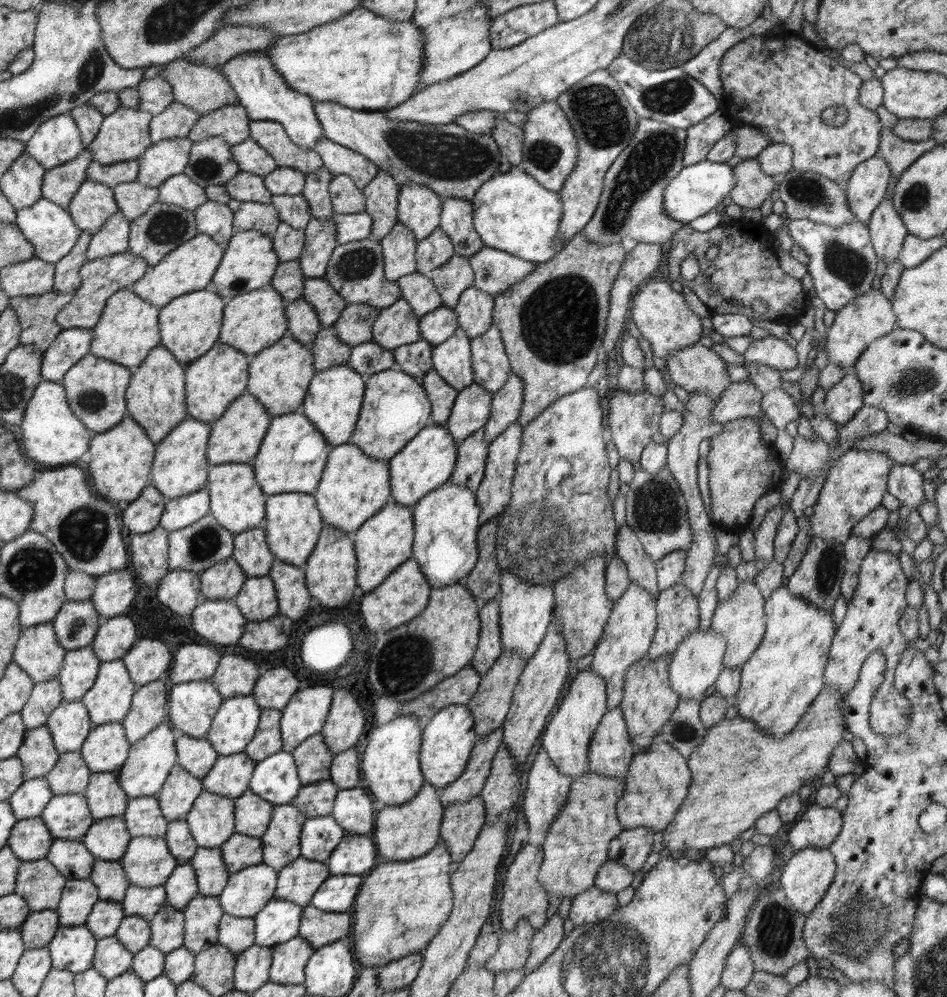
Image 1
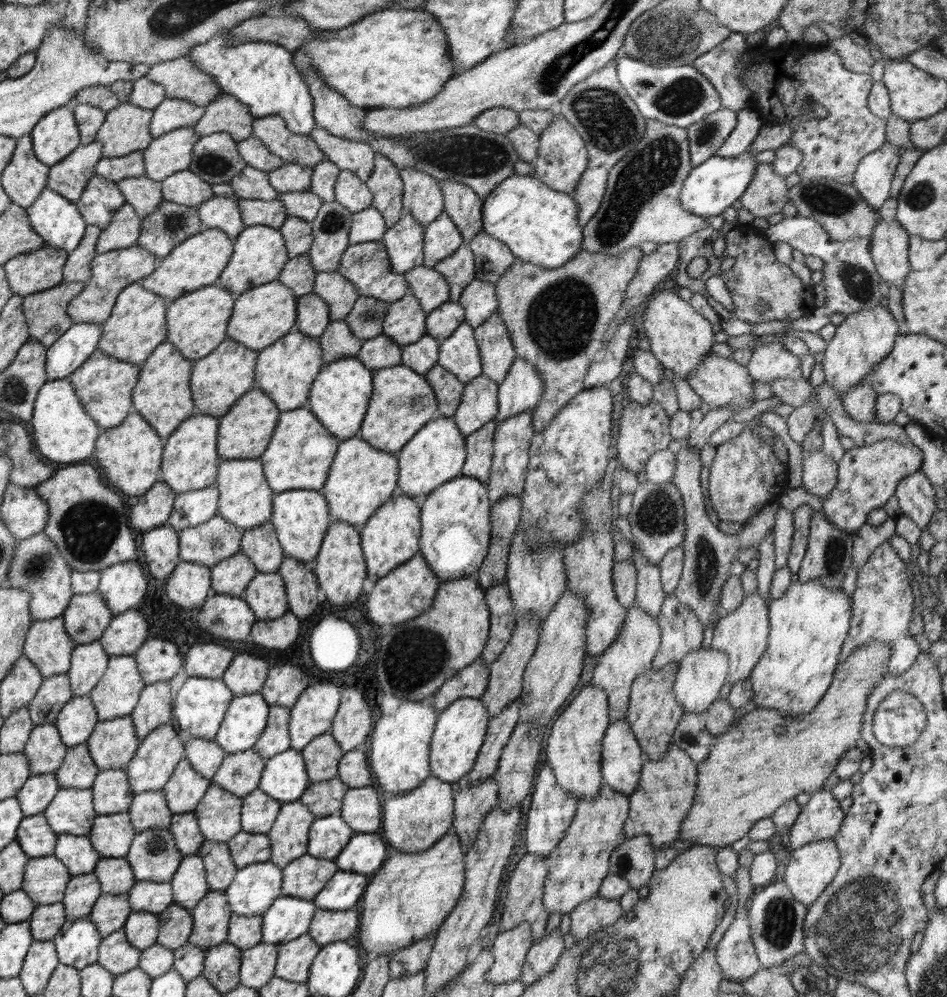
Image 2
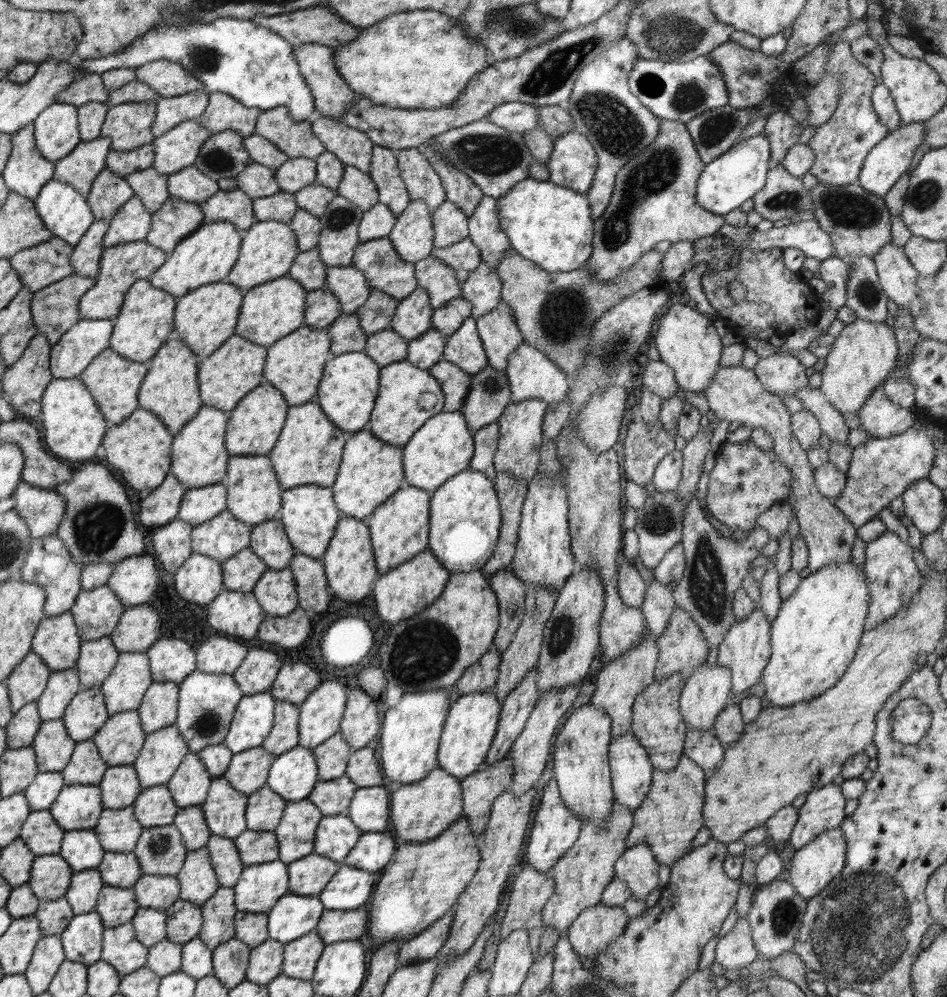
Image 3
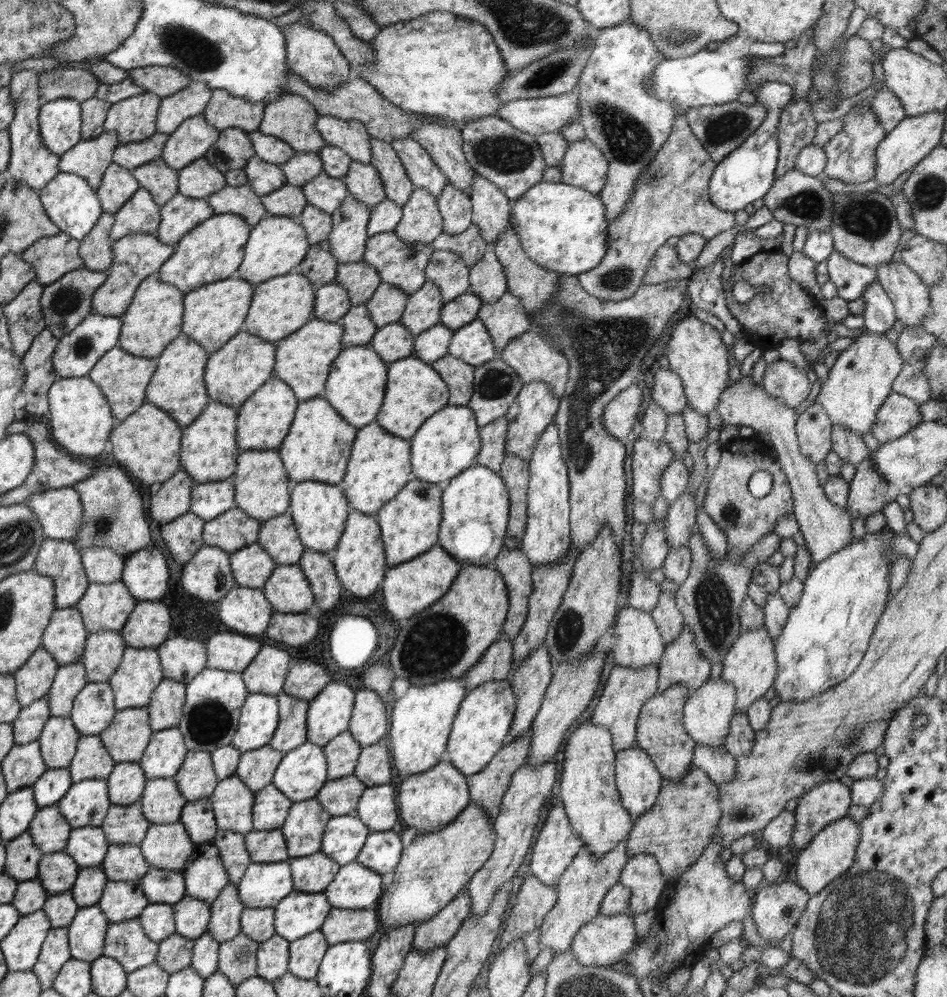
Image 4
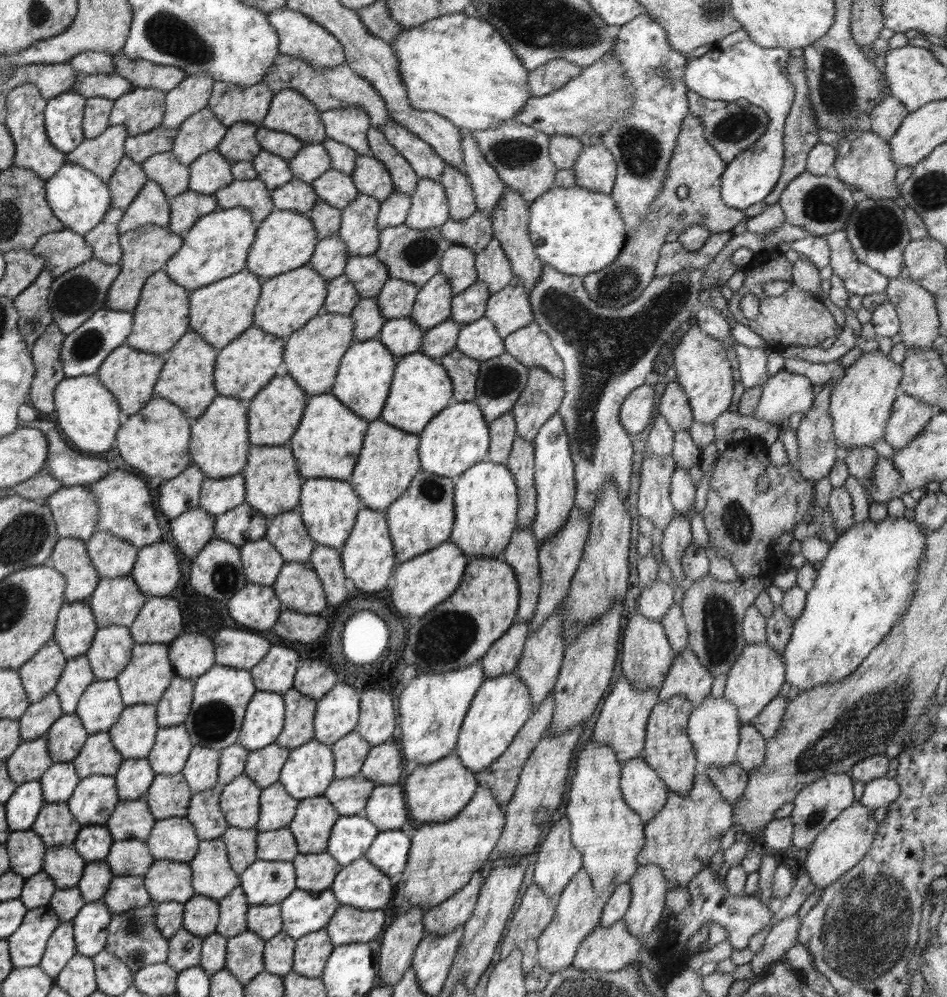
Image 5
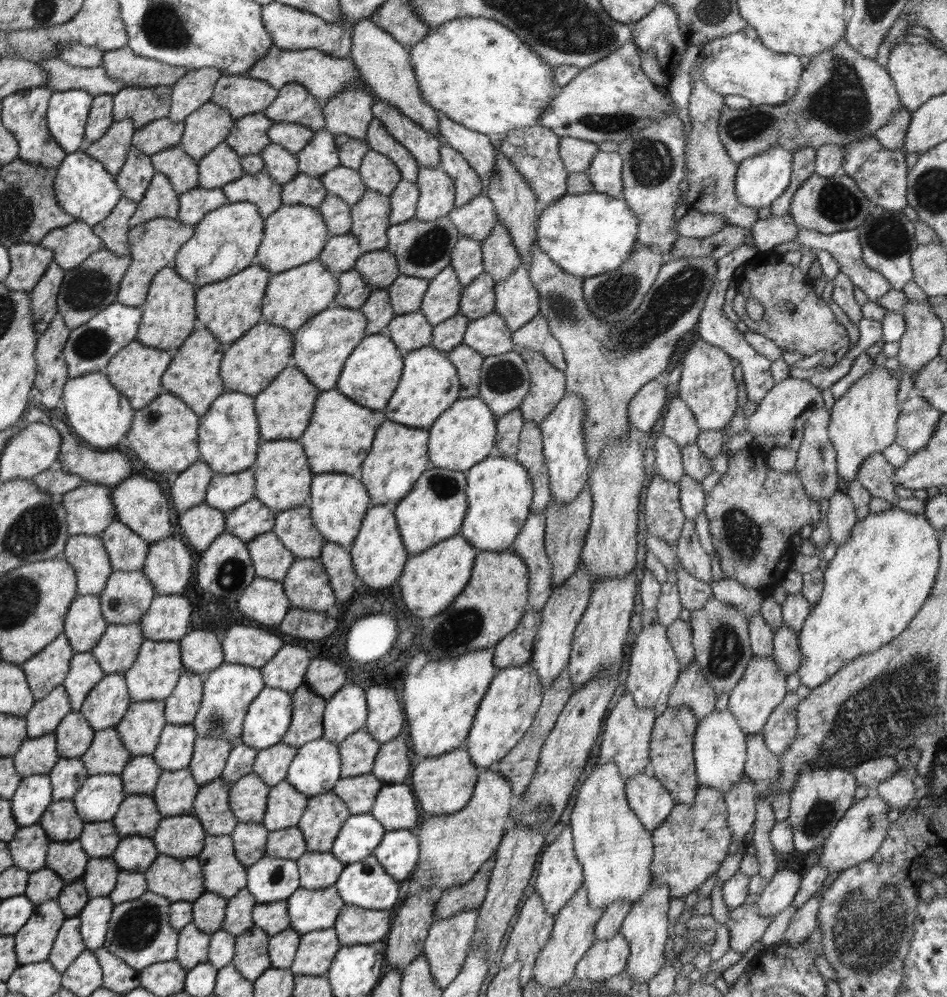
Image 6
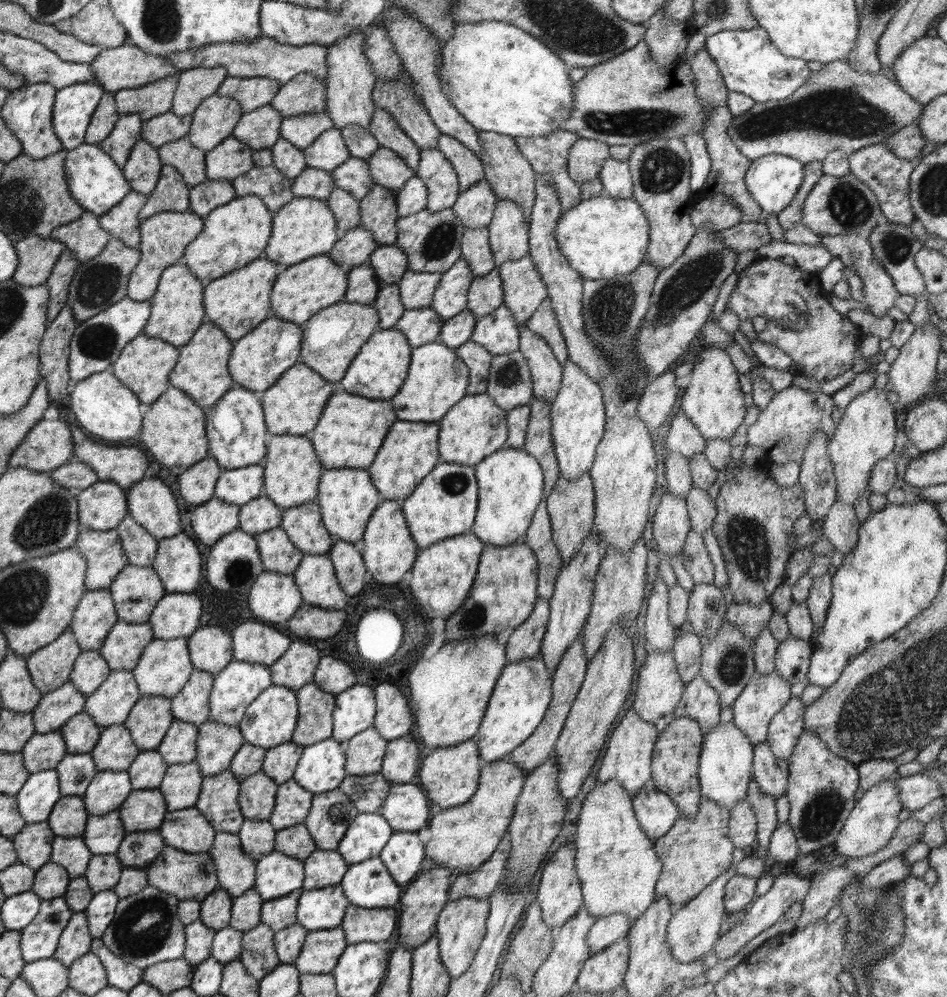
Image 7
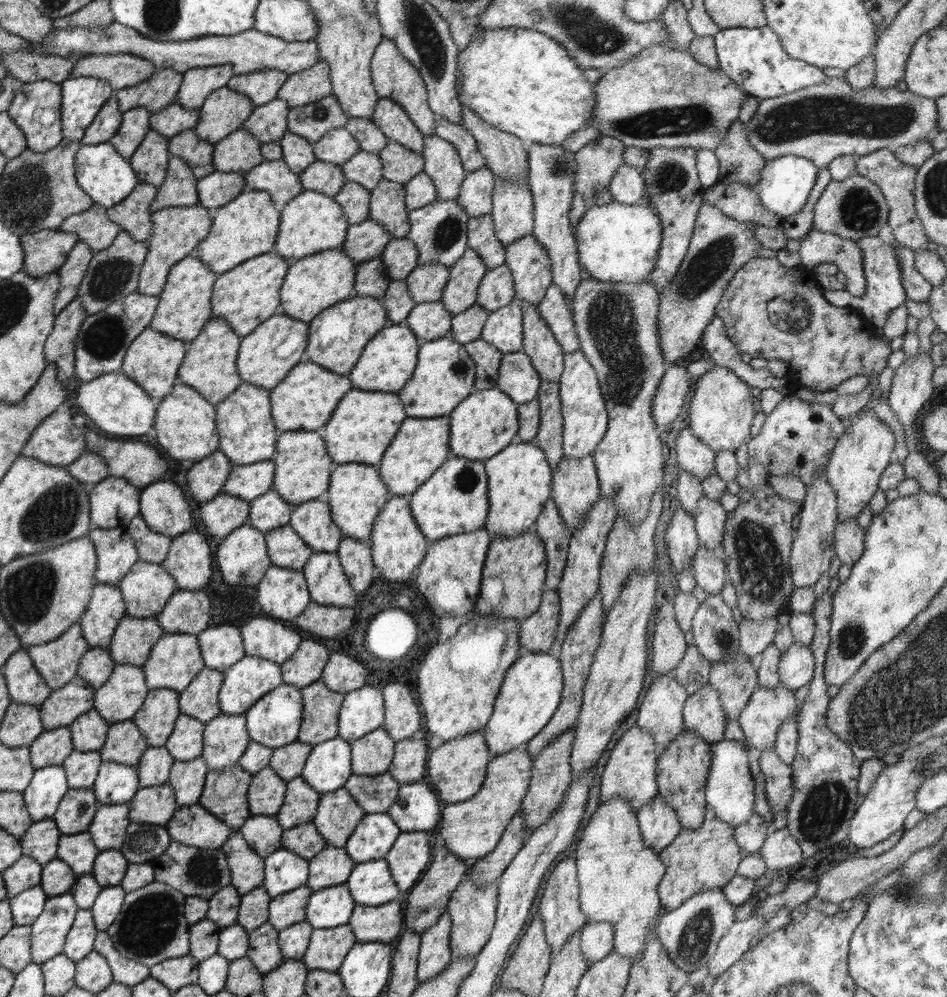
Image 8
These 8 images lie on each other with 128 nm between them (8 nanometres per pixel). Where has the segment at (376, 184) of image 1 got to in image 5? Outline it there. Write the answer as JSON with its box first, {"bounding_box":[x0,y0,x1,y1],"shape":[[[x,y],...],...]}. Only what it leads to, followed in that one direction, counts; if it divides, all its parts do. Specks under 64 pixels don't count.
{"bounding_box":[367,127,419,195],"shape":[[[374,127],[368,130],[367,142],[371,150],[370,155],[377,158],[388,169],[395,190],[411,195],[417,187],[419,178],[410,163],[388,143],[383,132]]]}

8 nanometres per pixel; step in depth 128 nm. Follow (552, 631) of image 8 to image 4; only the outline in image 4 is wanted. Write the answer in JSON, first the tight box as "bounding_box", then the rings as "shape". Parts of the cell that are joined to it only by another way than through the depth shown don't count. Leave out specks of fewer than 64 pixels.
{"bounding_box":[466,634,513,690],"shape":[[[500,634],[500,637],[486,649],[481,659],[467,671],[466,689],[473,690],[492,680],[506,680],[512,663],[513,639]]]}

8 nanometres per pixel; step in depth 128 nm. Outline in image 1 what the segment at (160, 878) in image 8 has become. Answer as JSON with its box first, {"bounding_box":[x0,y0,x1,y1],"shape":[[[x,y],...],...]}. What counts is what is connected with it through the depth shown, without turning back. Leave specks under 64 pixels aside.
{"bounding_box":[121,885,167,922],"shape":[[[130,885],[121,901],[124,916],[139,916],[150,922],[151,918],[167,904],[164,885],[142,887]]]}

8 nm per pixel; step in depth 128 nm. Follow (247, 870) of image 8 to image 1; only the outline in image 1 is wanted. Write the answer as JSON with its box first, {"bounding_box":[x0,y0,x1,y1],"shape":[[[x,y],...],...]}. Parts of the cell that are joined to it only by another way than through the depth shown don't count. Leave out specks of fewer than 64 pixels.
{"bounding_box":[163,861,199,911],"shape":[[[189,861],[175,866],[163,885],[166,889],[167,904],[181,911],[199,894],[196,875]]]}

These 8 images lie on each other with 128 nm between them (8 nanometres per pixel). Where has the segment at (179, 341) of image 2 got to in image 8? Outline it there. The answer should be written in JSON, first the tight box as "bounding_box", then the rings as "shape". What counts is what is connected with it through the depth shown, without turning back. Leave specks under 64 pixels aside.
{"bounding_box":[211,251,290,338],"shape":[[[268,251],[257,257],[249,258],[228,272],[218,275],[213,284],[211,296],[213,317],[227,320],[240,338],[250,334],[267,318],[280,311],[279,290],[290,265],[276,252]]]}

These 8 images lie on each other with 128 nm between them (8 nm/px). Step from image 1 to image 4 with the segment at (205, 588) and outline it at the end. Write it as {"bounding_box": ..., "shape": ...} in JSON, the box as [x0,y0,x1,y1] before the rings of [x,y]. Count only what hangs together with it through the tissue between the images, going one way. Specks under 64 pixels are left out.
{"bounding_box":[230,543,276,589],"shape":[[[257,543],[230,554],[230,569],[238,587],[262,589],[274,572],[276,563]]]}

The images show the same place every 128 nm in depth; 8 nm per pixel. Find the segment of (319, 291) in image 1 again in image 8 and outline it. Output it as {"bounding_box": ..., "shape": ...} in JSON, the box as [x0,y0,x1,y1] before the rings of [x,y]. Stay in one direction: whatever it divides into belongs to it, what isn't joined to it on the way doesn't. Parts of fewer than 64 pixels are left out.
{"bounding_box":[380,237,419,281],"shape":[[[392,237],[380,257],[392,281],[405,280],[419,266],[418,249],[407,237]]]}

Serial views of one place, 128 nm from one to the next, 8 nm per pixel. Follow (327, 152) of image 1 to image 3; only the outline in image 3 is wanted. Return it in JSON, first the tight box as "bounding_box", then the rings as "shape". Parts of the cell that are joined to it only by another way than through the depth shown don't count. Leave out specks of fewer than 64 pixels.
{"bounding_box":[312,117,375,174],"shape":[[[313,117],[312,131],[325,150],[335,154],[342,164],[355,166],[369,174],[375,144],[364,132],[348,127],[342,120],[324,117]]]}

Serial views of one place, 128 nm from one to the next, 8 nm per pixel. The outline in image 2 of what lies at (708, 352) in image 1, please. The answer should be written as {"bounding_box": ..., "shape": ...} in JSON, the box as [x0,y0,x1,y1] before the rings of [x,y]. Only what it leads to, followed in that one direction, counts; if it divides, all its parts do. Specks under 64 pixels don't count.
{"bounding_box":[688,353,755,412],"shape":[[[708,353],[688,376],[692,390],[700,396],[701,400],[710,405],[711,408],[732,407],[735,412],[750,408],[755,402],[753,378],[750,376],[746,366],[736,363],[733,358],[722,358],[714,353]]]}

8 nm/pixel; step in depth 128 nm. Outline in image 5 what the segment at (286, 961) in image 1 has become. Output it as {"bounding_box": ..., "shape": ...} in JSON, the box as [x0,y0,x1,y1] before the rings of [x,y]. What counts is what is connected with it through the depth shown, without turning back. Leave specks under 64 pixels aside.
{"bounding_box":[293,928,334,978],"shape":[[[325,928],[304,934],[295,942],[293,971],[306,978],[318,978],[323,973],[334,944]]]}

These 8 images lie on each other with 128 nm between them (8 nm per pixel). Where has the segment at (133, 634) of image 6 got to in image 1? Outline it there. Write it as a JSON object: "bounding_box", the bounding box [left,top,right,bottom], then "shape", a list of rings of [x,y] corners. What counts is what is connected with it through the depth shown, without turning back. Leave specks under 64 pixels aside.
{"bounding_box":[56,645,101,701],"shape":[[[91,645],[66,651],[62,668],[56,678],[62,686],[63,701],[81,701],[94,686],[101,664]]]}

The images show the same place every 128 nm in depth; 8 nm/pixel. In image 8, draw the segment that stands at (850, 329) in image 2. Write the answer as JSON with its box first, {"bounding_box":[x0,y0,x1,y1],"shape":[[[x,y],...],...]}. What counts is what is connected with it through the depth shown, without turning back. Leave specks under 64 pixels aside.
{"bounding_box":[825,409,895,522],"shape":[[[860,409],[850,418],[850,426],[836,441],[829,463],[825,466],[828,482],[837,496],[837,516],[842,522],[857,520],[858,514],[879,489],[879,480],[890,464],[895,436],[873,409]]]}

